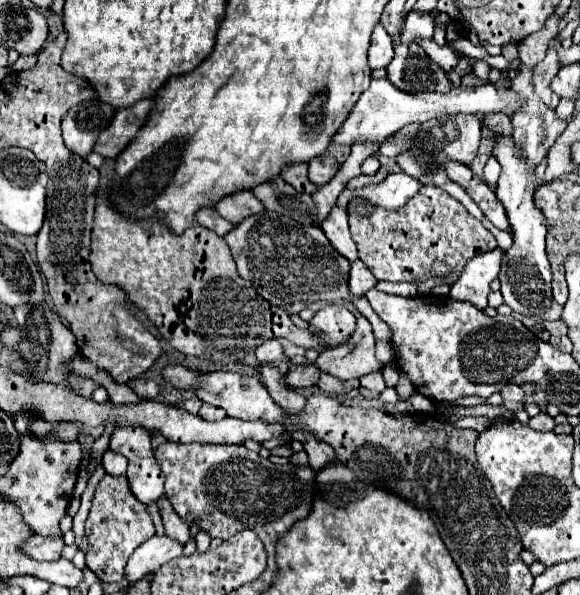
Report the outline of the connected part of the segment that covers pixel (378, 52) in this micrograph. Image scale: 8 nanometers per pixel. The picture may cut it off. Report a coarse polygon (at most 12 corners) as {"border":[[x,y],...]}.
{"border":[[381,23],[375,25],[369,67],[385,69],[393,59],[393,43]]}

